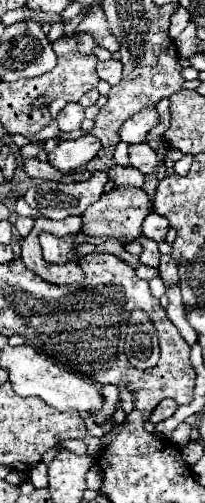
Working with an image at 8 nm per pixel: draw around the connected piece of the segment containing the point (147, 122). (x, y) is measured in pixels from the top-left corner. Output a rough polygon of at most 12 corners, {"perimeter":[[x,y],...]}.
{"perimeter":[[156,108],[128,118],[118,136],[122,142],[146,142],[158,124]]}

